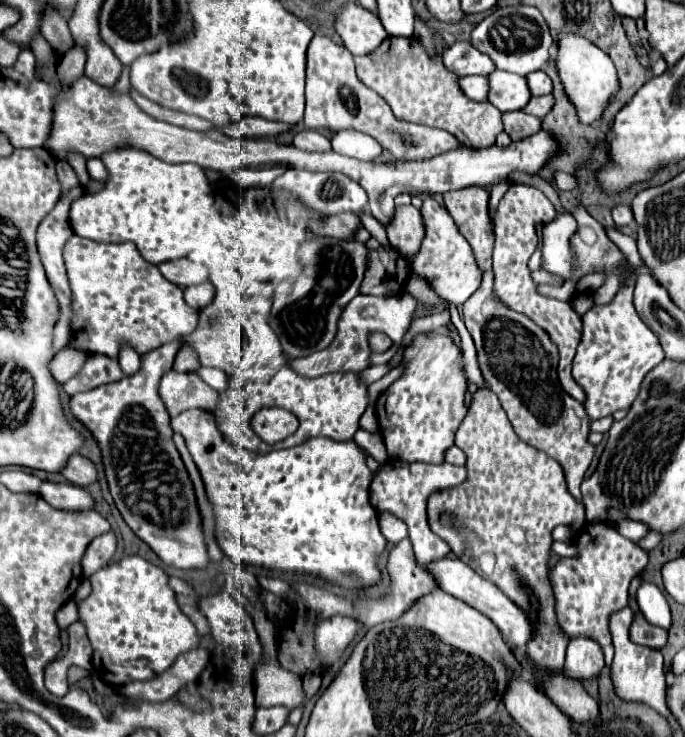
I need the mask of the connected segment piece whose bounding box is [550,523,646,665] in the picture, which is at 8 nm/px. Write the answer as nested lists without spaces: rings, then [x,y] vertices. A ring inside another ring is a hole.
[[[590,523],[578,535],[576,547],[580,557],[560,559],[556,567],[550,569],[550,579],[556,597],[556,615],[562,629],[570,635],[586,635],[600,643],[606,665],[612,663],[614,645],[608,631],[608,615],[624,609],[628,605],[628,585],[644,569],[646,551],[622,537],[614,527],[606,523]]]

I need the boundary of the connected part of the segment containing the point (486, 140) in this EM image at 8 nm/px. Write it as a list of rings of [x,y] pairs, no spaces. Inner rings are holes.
[[[438,35],[436,47],[438,57],[430,59],[416,37],[388,37],[372,53],[354,57],[358,79],[366,87],[374,89],[390,105],[392,113],[398,119],[450,131],[460,141],[460,145],[466,145],[470,149],[492,147],[496,143],[496,137],[504,131],[500,119],[502,113],[488,101],[478,103],[468,99],[458,87],[458,75],[446,71],[442,65],[442,41]]]

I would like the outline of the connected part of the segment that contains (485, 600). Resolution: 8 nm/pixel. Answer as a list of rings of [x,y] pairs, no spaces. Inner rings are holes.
[[[446,555],[446,557],[442,557],[442,559],[436,559],[436,561],[428,563],[428,565],[422,565],[422,569],[426,569],[426,571],[436,579],[438,589],[442,589],[442,591],[446,591],[448,595],[452,595],[452,597],[468,603],[470,607],[478,609],[478,611],[484,613],[488,619],[492,619],[492,623],[500,629],[500,633],[502,633],[502,637],[504,637],[506,643],[514,643],[514,645],[518,645],[518,649],[520,649],[520,647],[524,647],[524,645],[528,643],[528,639],[532,637],[532,625],[530,625],[528,617],[526,617],[504,593],[500,593],[500,589],[498,589],[494,583],[490,583],[490,581],[482,579],[480,575],[476,575],[476,573],[474,573],[464,561],[460,561],[458,557]]]

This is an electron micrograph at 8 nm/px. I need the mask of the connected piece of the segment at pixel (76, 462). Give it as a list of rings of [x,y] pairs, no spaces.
[[[74,453],[74,455],[70,455],[68,463],[62,467],[60,475],[72,485],[86,487],[86,485],[96,481],[96,467],[94,467],[94,463],[90,459]]]

